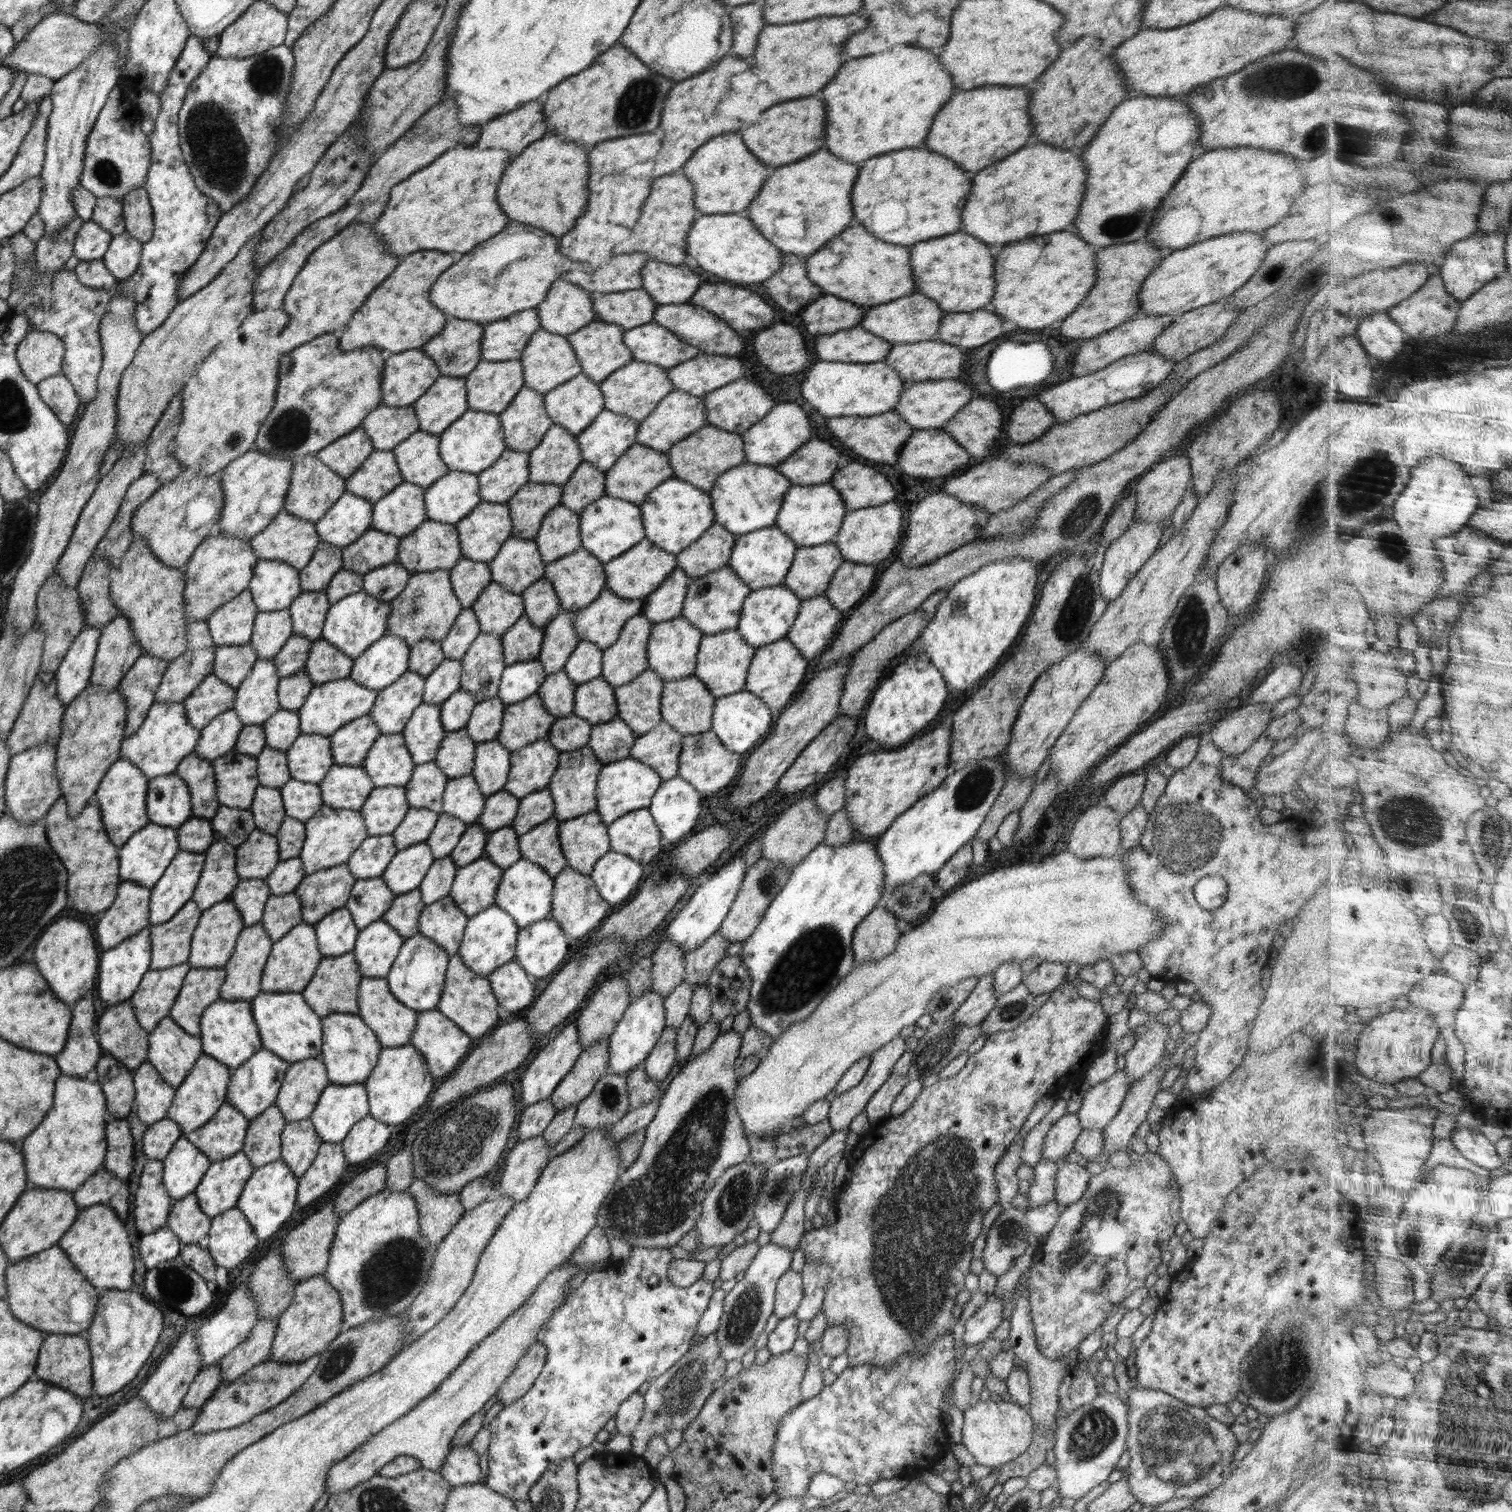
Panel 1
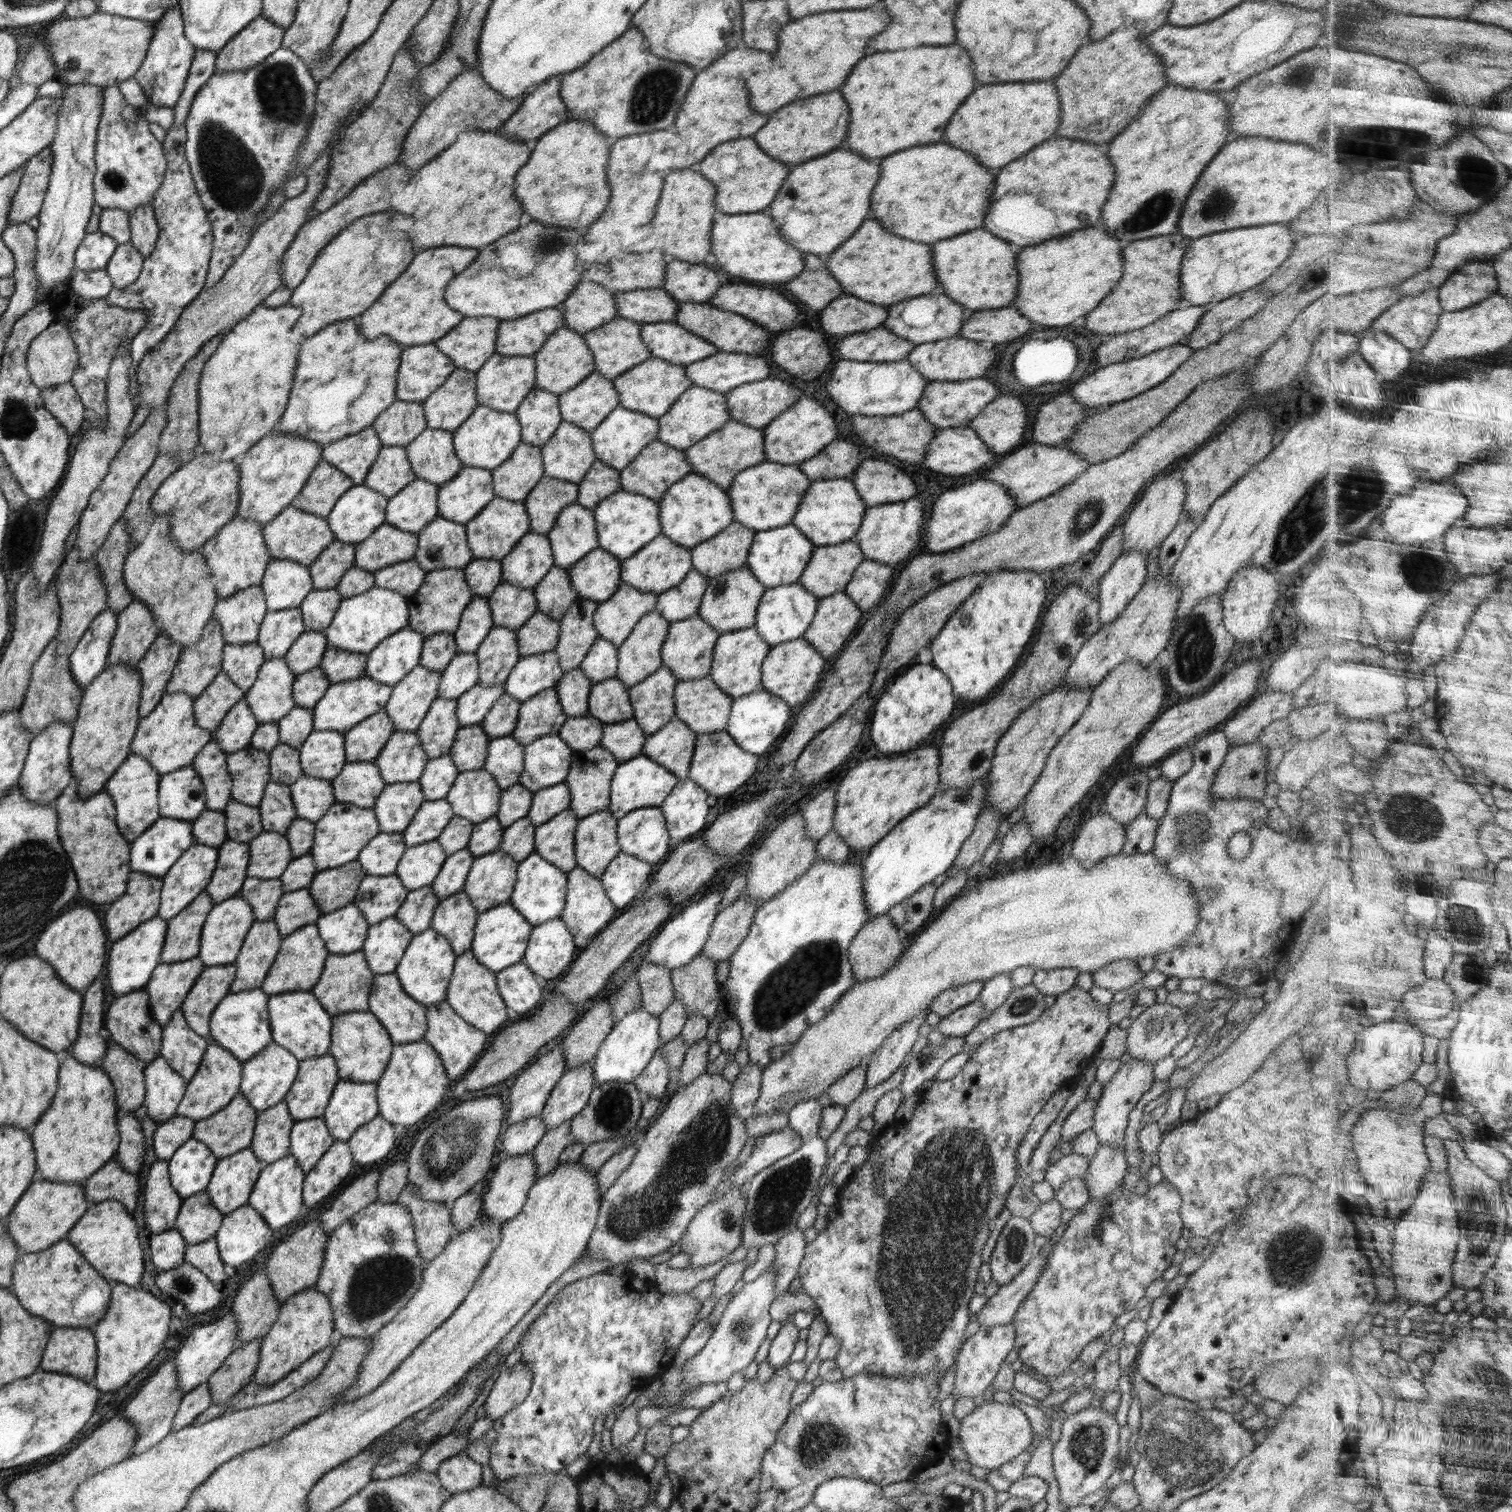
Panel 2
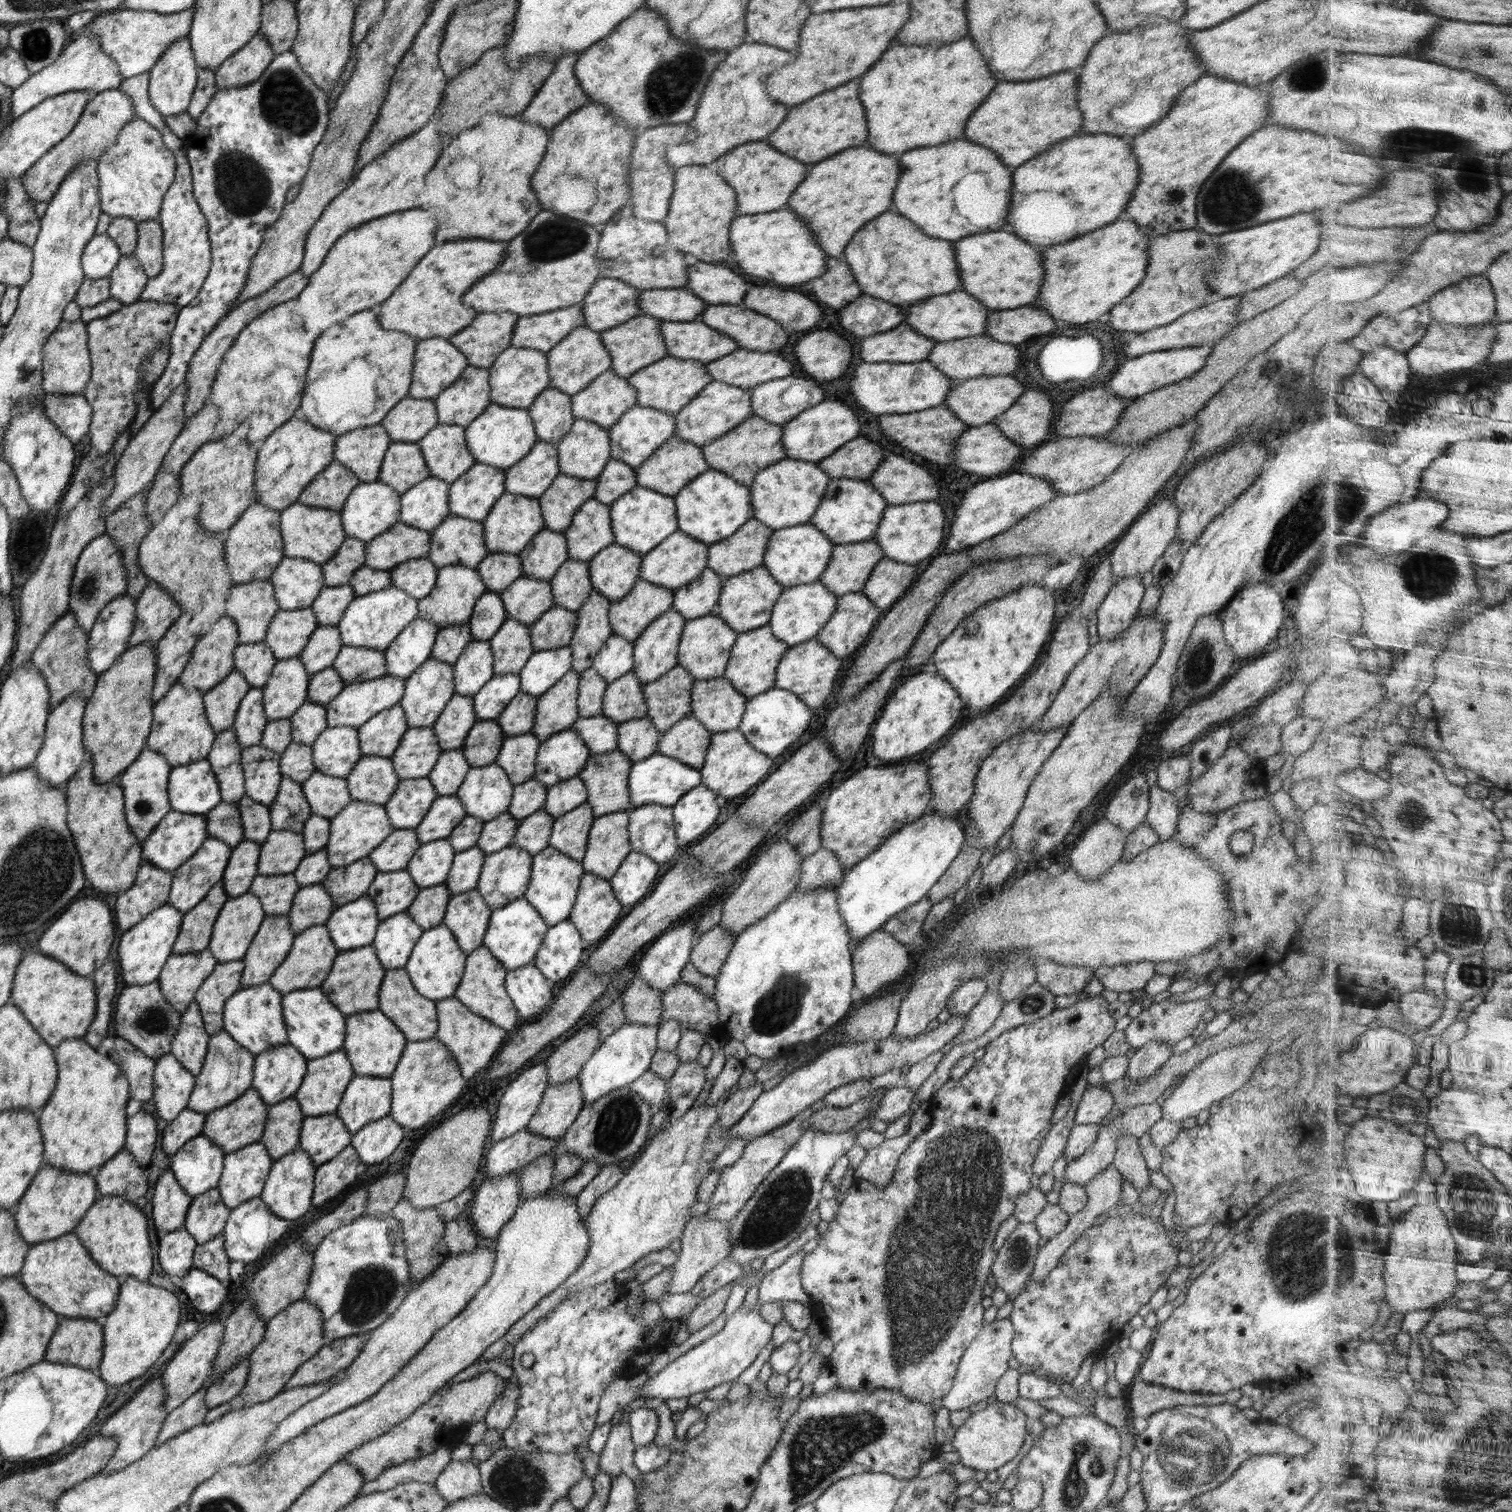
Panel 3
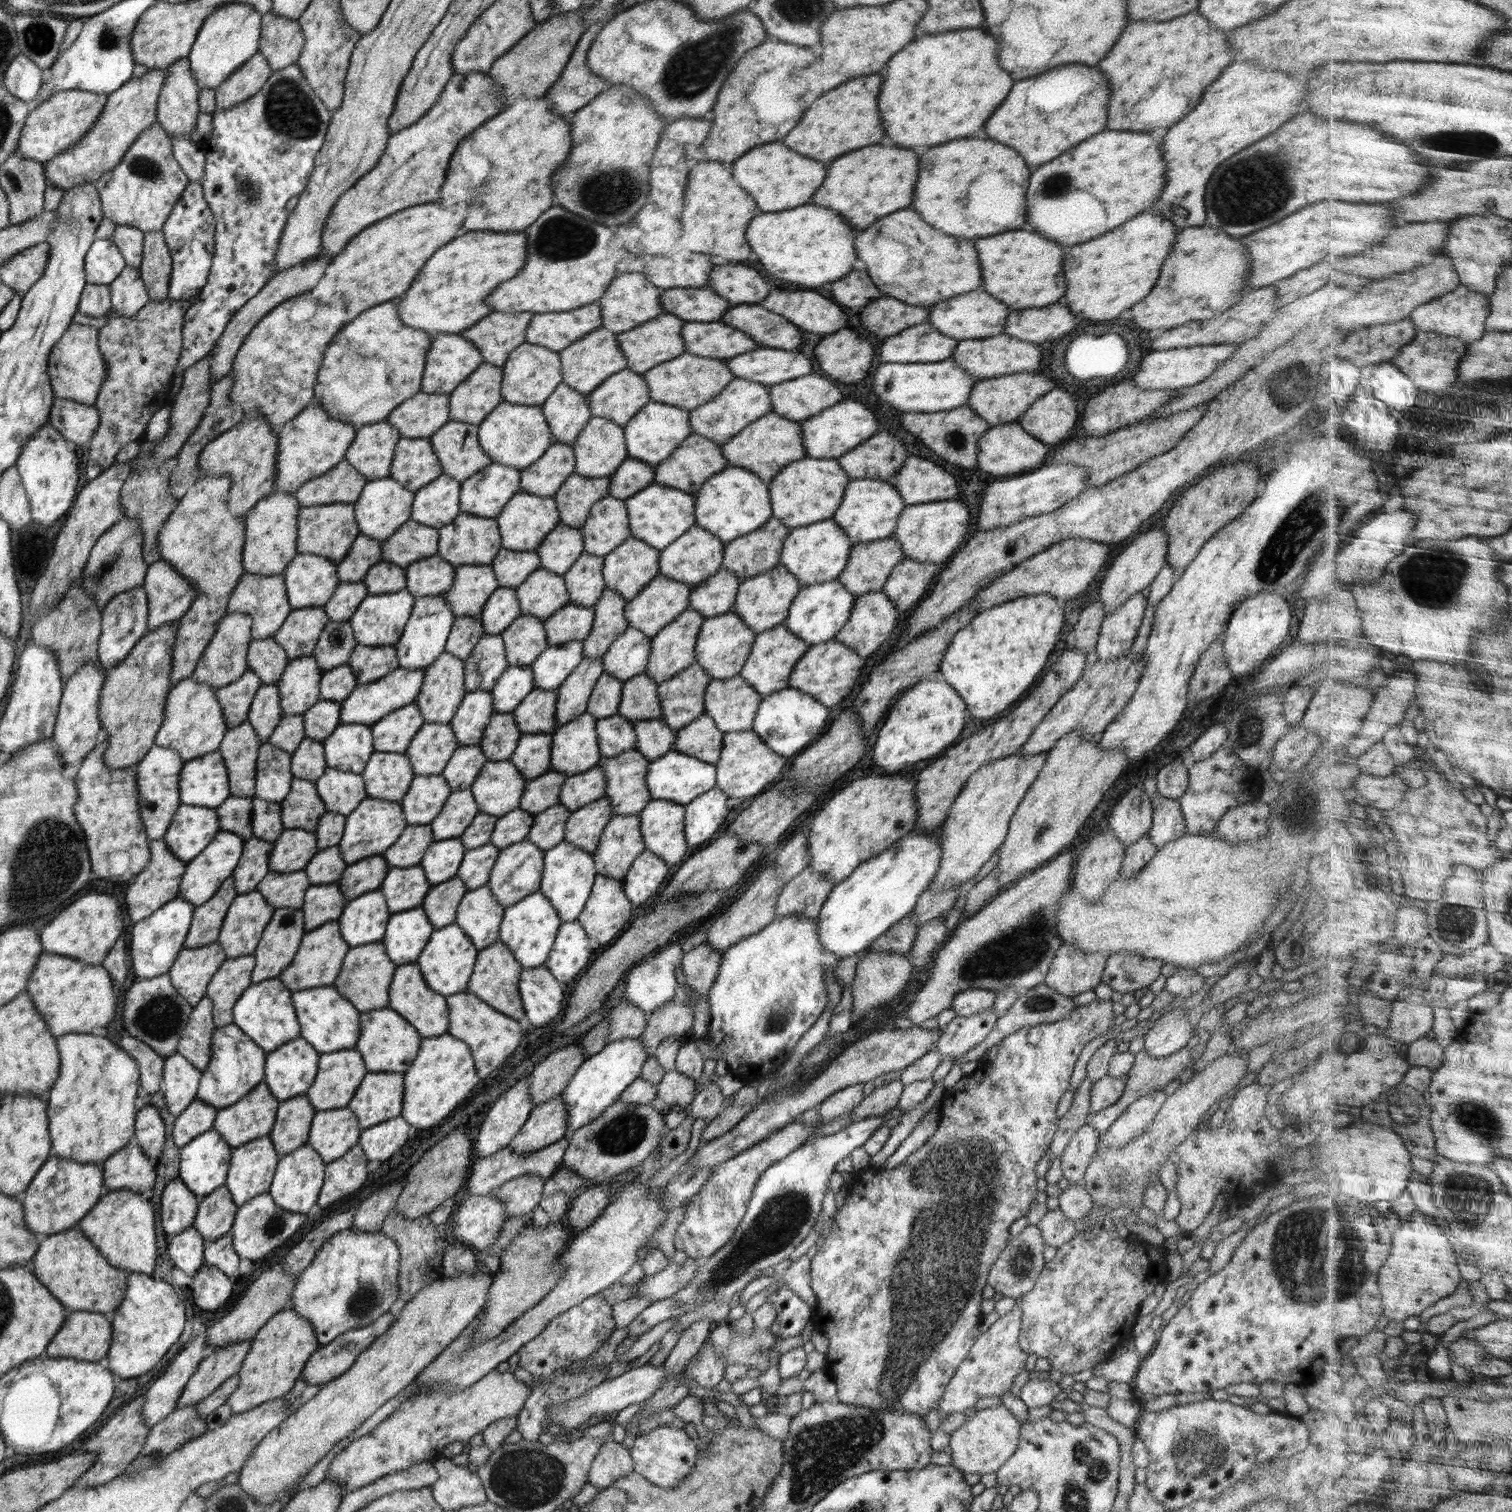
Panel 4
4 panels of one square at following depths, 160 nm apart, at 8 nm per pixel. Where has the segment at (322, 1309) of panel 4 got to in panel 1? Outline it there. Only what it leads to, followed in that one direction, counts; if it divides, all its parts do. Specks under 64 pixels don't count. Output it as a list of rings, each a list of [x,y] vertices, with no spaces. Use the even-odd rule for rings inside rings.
[[[386,1188],[340,1217],[323,1277],[338,1291],[343,1321],[348,1326],[358,1327],[384,1315],[402,1315],[411,1306],[429,1279],[437,1251],[437,1246],[430,1246],[422,1235],[417,1204],[408,1190],[392,1191]]]

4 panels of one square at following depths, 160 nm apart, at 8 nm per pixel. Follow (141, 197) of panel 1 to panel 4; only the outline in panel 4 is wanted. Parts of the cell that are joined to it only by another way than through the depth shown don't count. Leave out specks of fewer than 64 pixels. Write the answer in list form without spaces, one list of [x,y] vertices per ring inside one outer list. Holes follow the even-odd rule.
[[[161,231],[143,233],[142,262],[138,268],[140,278],[146,285],[150,300],[162,302],[168,298],[168,287],[172,272],[172,257],[168,245],[165,243],[165,236]]]

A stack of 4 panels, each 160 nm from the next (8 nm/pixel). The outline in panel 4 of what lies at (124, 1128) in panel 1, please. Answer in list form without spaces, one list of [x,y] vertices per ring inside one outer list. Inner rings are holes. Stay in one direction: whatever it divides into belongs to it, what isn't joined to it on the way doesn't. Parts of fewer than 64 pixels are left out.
[[[145,1105],[136,1113],[133,1136],[151,1161],[160,1158],[166,1140],[165,1124],[155,1106]]]

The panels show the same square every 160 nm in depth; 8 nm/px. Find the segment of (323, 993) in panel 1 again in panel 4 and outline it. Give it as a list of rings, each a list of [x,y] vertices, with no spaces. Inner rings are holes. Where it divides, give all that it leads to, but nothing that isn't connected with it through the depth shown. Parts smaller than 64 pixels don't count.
[[[382,941],[349,947],[344,964],[340,970],[340,976],[332,986],[336,991],[348,999],[354,1008],[360,1013],[370,1012],[375,1009],[388,1008],[390,1000],[390,984],[397,966],[386,955]]]

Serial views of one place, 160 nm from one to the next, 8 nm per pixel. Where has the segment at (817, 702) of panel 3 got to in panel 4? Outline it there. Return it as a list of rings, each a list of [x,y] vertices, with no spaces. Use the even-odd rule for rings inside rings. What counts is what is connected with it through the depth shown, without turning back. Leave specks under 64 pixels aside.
[[[835,639],[827,640],[826,643],[813,644],[807,648],[792,669],[788,686],[807,692],[824,706],[831,708],[852,692],[864,666],[866,666],[866,658],[856,654],[842,643],[836,642]]]

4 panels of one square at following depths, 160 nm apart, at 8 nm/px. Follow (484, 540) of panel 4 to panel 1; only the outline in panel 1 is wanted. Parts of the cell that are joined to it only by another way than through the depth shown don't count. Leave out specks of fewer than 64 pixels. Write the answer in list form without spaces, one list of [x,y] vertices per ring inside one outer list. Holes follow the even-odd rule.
[[[427,520],[420,524],[419,528],[410,532],[407,536],[400,537],[400,554],[395,563],[400,563],[408,572],[432,572],[435,570],[449,571],[462,557],[458,531],[452,524]]]

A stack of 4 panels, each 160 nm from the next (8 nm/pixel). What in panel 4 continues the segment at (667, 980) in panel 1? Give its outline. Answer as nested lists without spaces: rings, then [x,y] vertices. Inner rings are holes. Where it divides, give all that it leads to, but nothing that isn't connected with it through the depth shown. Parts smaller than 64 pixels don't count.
[[[623,998],[620,1004],[612,1009],[608,1018],[606,1045],[609,1042],[616,1042],[616,1040],[624,1040],[624,1038],[639,1039],[646,1029],[647,1018],[648,1014]]]

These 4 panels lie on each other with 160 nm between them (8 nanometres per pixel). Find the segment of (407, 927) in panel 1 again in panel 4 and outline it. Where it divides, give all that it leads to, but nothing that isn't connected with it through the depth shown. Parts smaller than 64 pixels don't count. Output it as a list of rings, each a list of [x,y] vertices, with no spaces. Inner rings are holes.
[[[458,876],[430,887],[421,905],[435,929],[455,922],[458,905],[466,891],[466,884]]]

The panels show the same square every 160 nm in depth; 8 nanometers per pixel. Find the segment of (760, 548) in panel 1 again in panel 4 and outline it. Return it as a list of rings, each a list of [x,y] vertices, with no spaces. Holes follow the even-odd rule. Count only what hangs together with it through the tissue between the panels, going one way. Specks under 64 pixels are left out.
[[[826,519],[804,527],[792,527],[780,554],[782,563],[799,581],[802,587],[834,581],[850,560],[852,542],[833,519]]]

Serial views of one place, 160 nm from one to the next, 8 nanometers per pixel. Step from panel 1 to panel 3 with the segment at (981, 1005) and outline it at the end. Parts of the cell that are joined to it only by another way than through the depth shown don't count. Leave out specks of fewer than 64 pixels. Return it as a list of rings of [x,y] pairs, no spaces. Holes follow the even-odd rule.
[[[952,1015],[950,1020],[940,1024],[936,1030],[925,1032],[912,1039],[898,1039],[892,1034],[880,1041],[866,1041],[866,1043],[846,1043],[844,1045],[832,1046],[830,1050],[824,1051],[811,1064],[801,1066],[790,1071],[783,1081],[768,1091],[762,1092],[756,1099],[754,1105],[734,1125],[727,1129],[729,1139],[743,1138],[750,1142],[757,1136],[766,1134],[780,1125],[791,1121],[796,1114],[806,1110],[812,1104],[823,1100],[828,1092],[843,1084],[848,1084],[859,1078],[872,1079],[884,1074],[893,1068],[902,1069],[906,1064],[912,1066],[926,1058],[929,1054],[940,1051],[943,1046],[955,1040],[956,1035],[966,1025],[966,1015]]]

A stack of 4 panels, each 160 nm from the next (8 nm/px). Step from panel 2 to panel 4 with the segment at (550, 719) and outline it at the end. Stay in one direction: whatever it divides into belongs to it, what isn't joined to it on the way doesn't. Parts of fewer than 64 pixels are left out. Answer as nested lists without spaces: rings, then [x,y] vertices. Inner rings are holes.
[[[583,658],[557,688],[555,722],[558,727],[585,712],[592,689],[604,672],[601,658]]]

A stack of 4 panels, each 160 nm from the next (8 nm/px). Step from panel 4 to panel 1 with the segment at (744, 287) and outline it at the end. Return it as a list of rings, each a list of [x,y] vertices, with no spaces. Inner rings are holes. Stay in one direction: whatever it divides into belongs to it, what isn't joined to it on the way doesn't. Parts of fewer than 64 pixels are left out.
[[[649,258],[642,270],[641,288],[658,305],[680,304],[688,303],[702,282],[698,271],[684,263],[666,264]]]

